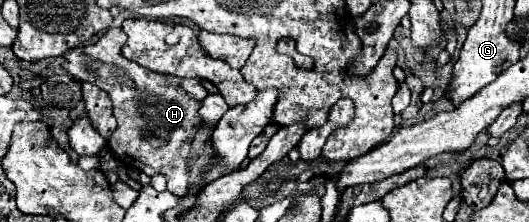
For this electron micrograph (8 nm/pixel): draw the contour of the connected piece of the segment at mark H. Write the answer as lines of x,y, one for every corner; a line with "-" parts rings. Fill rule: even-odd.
110,27
94,45
70,49
64,55
64,69
80,81
98,85
112,99
112,113
118,121
118,127
110,137
110,149
116,159
124,167
142,171
148,177
162,173
168,181
168,191
178,197
186,197
190,195
192,185
188,175
188,157
194,135
202,123
198,115
202,101
190,97
182,87
174,89
172,85
166,85
166,75
154,73
134,61
128,61
122,55
124,43
126,33
120,27
-
142,133
154,133
154,137
162,137
166,145
162,149
154,149
150,143
146,143

